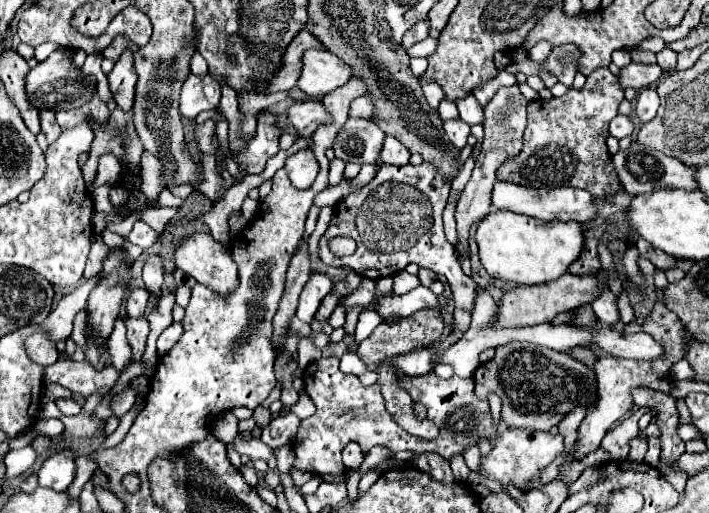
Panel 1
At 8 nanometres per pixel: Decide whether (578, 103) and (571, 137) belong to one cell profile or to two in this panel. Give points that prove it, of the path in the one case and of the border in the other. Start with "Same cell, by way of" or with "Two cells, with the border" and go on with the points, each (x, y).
Same cell, by way of (574, 121)

